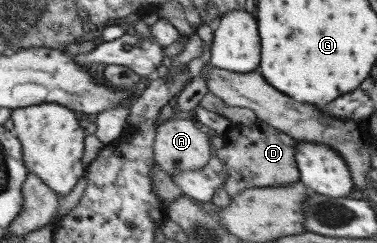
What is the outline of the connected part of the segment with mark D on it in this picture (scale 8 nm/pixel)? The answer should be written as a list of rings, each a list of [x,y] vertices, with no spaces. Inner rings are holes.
[[[261,120],[253,126],[234,124],[226,133],[224,141],[224,146],[216,151],[216,155],[227,163],[229,180],[225,182],[225,189],[232,196],[251,188],[280,187],[301,181],[301,168],[297,162],[300,141],[289,133],[277,130]]]

